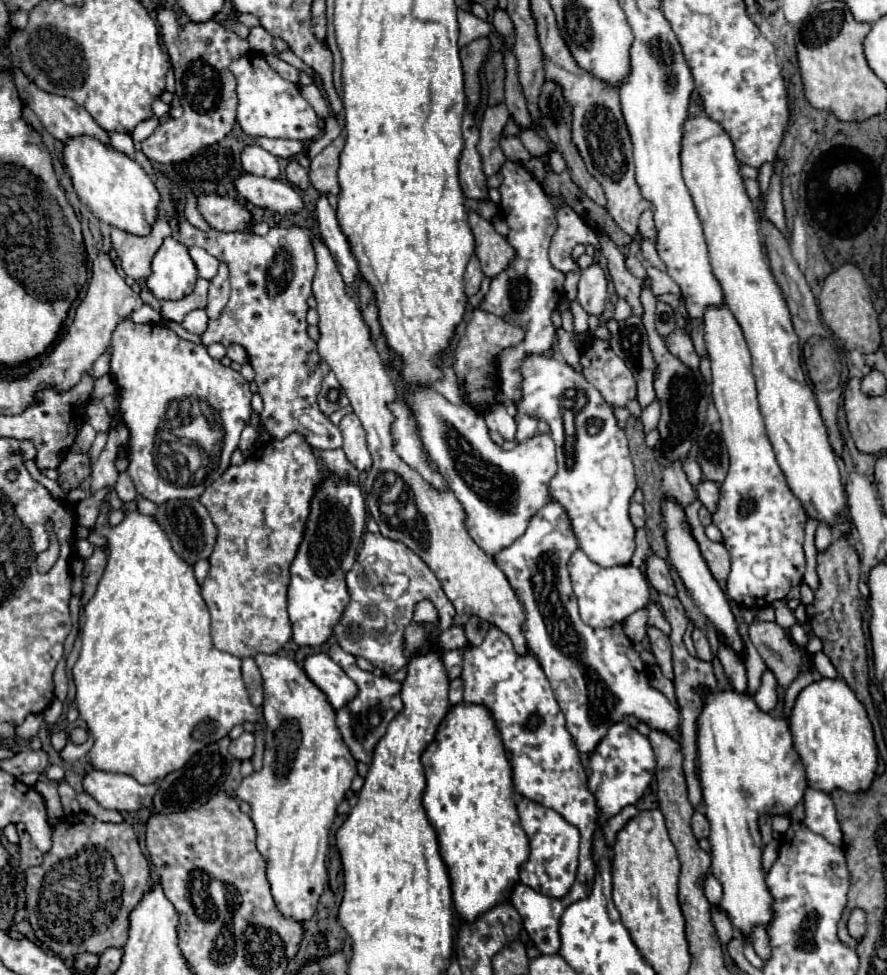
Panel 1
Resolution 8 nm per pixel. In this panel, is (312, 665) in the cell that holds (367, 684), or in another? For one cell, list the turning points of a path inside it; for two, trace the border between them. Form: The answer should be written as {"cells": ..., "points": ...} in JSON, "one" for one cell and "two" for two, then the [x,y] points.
{"cells":"two","points":[[327,652],[341,666],[345,674],[355,682],[358,690],[357,695],[351,702],[344,708],[336,709]]}

